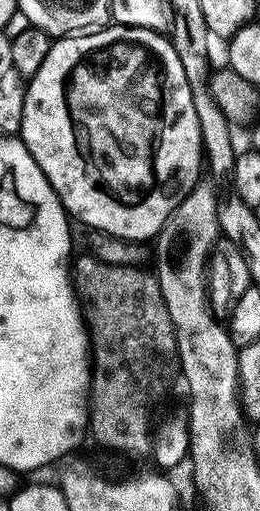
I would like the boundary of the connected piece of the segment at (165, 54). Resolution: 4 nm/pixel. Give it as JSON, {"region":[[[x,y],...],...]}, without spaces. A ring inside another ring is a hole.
{"region":[[[111,23],[93,31],[83,31],[77,35],[59,37],[51,44],[50,49],[39,69],[29,78],[26,97],[21,98],[22,120],[20,122],[20,140],[28,147],[32,159],[44,171],[48,183],[56,191],[67,214],[75,222],[83,221],[87,230],[123,237],[125,241],[146,243],[157,238],[166,220],[173,215],[176,207],[199,184],[201,173],[204,173],[204,150],[200,123],[197,121],[196,106],[189,90],[188,79],[184,79],[184,67],[180,67],[180,56],[176,55],[173,40],[165,32],[146,29],[144,26],[122,25]]]}

